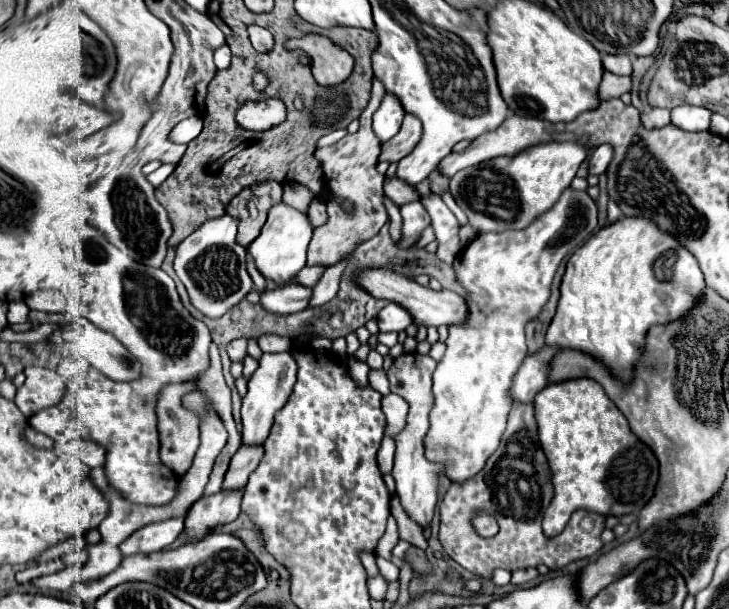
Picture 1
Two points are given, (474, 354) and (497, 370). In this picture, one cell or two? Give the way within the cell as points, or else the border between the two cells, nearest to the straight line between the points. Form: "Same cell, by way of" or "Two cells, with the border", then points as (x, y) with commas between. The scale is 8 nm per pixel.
Same cell, by way of (486, 359)

